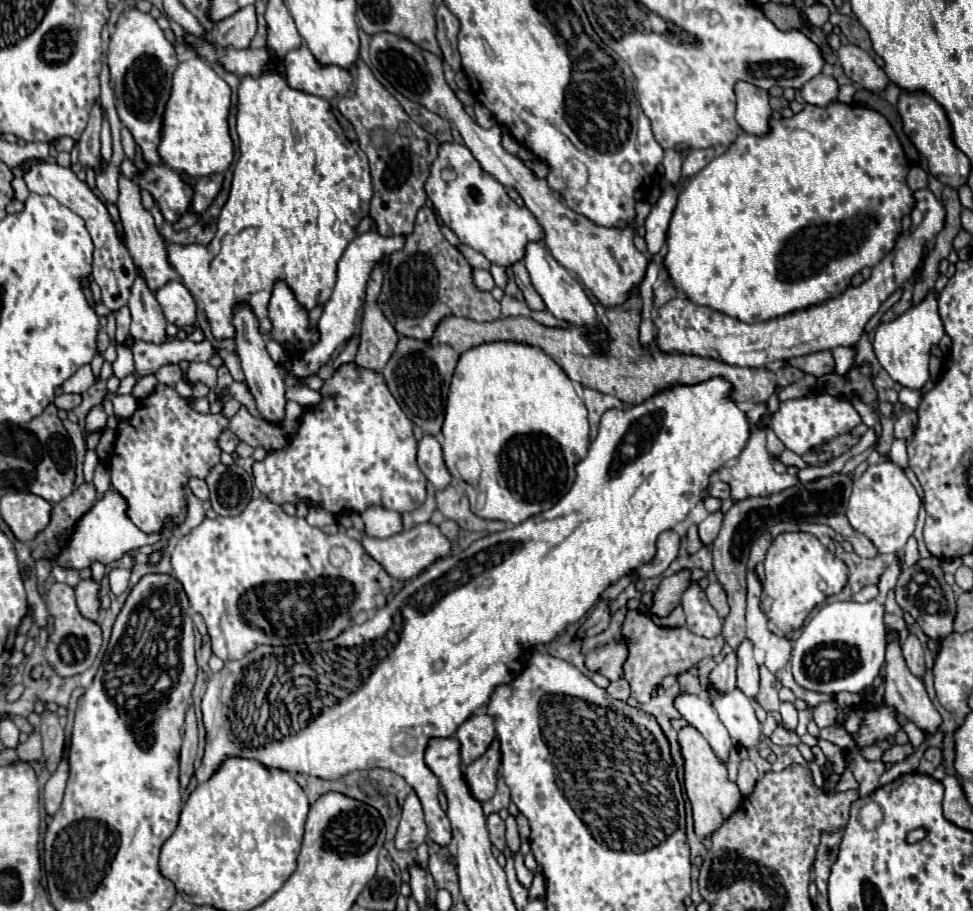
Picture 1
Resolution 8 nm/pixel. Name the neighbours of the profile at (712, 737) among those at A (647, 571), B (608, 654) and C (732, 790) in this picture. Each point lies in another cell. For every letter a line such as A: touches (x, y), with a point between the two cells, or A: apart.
A: apart
B: apart
C: touches (707, 742)

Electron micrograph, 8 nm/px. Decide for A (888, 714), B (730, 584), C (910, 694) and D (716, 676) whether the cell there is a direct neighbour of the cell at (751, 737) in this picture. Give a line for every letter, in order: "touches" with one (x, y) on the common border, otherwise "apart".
A: apart
B: apart
C: apart
D: touches (717, 688)

